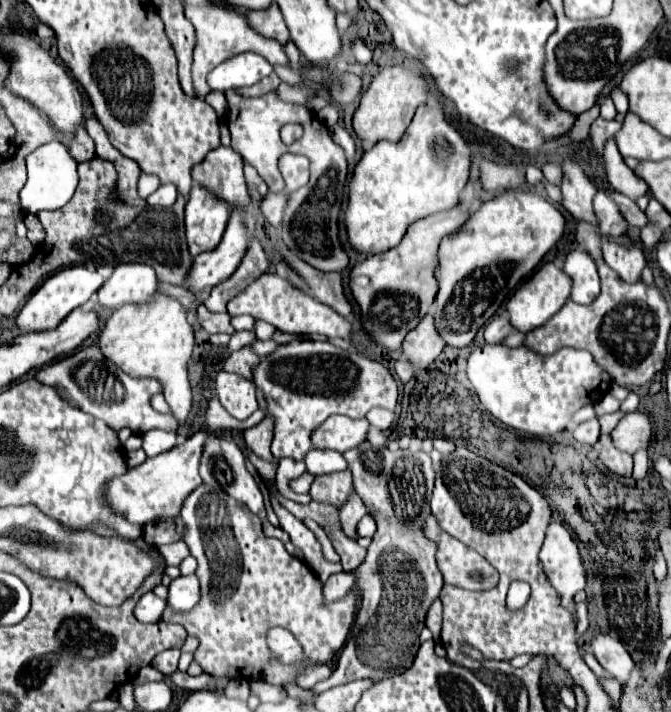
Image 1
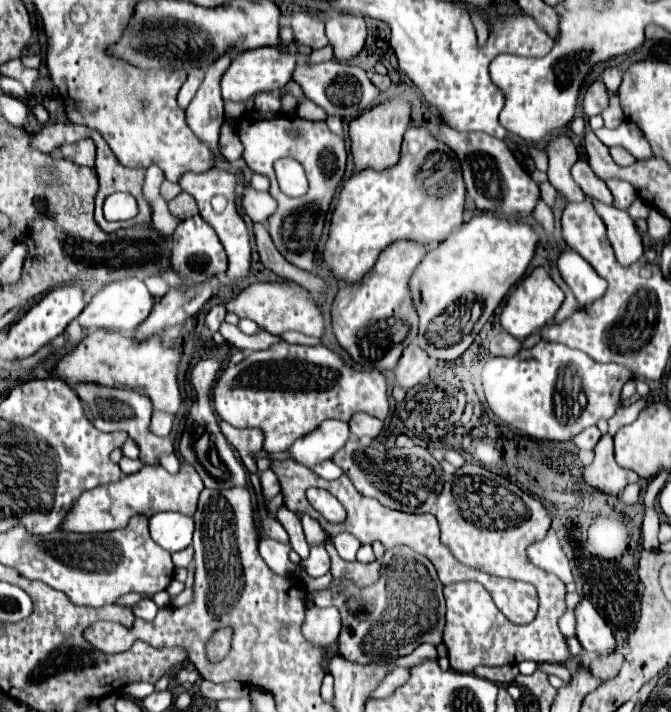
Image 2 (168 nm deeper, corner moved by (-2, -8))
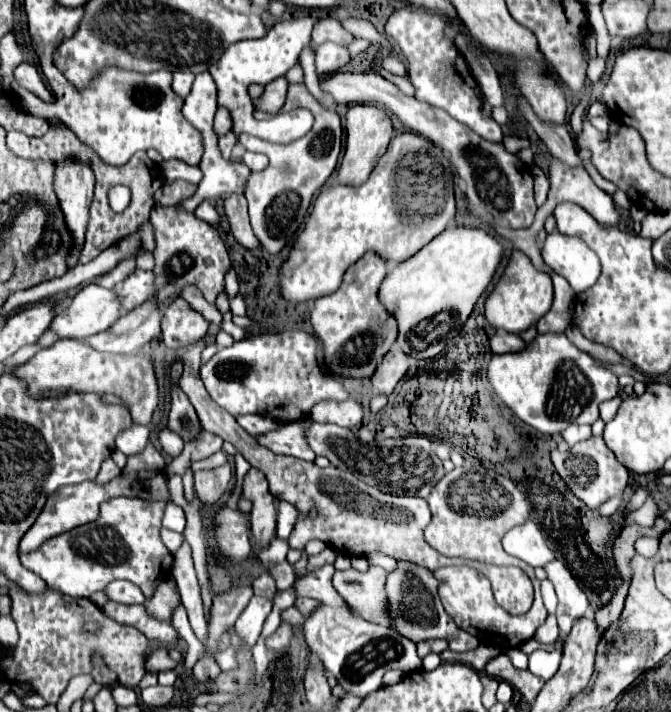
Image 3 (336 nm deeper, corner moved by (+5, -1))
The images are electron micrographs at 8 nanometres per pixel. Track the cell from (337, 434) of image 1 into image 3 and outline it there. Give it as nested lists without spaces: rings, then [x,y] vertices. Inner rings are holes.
[[[312,419],[296,421],[292,425],[282,425],[266,435],[260,435],[258,443],[278,455],[290,455],[304,461],[312,461],[312,449],[308,447],[306,441],[306,431],[310,425]]]

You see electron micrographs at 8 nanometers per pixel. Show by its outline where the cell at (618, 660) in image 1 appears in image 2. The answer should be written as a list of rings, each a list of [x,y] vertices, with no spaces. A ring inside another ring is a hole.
[[[583,598],[575,606],[575,620],[577,620],[575,624],[577,640],[583,646],[583,650],[595,652],[595,654],[607,654],[617,648],[611,628],[599,616],[599,612],[589,604],[589,600]]]

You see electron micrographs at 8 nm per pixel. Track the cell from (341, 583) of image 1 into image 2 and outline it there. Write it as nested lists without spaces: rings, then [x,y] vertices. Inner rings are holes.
[[[315,604],[307,606],[305,622],[303,622],[303,636],[307,642],[315,644],[317,648],[333,650],[337,646],[337,636],[341,630],[341,618],[335,608],[317,608]]]

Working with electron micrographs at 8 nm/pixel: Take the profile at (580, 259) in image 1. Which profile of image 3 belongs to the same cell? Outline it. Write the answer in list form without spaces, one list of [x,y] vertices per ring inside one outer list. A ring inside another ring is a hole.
[[[562,233],[546,237],[542,257],[548,267],[562,275],[576,293],[590,289],[600,277],[600,261],[584,241]]]

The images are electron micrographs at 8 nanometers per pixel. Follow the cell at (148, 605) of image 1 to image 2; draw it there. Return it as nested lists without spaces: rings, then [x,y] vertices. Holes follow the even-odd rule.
[[[143,598],[143,600],[139,600],[131,610],[133,610],[135,616],[139,616],[139,618],[143,618],[143,620],[153,620],[159,608],[157,608],[157,604],[155,604],[151,598]]]

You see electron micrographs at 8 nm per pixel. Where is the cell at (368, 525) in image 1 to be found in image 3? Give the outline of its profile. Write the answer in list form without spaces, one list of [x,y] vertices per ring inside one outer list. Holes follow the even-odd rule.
[[[374,551],[374,553],[368,553],[366,559],[368,559],[370,565],[378,565],[378,567],[382,567],[382,569],[386,569],[386,571],[392,571],[392,569],[396,567],[396,559],[392,559],[392,557],[384,555],[384,553],[376,553],[376,551]]]

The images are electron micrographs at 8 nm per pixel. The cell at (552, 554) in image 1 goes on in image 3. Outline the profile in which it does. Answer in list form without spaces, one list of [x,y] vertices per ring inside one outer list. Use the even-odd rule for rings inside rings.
[[[528,521],[522,527],[510,529],[504,535],[502,545],[506,553],[526,561],[532,567],[544,567],[546,563],[554,561],[554,553],[548,547],[548,539],[534,521]]]

